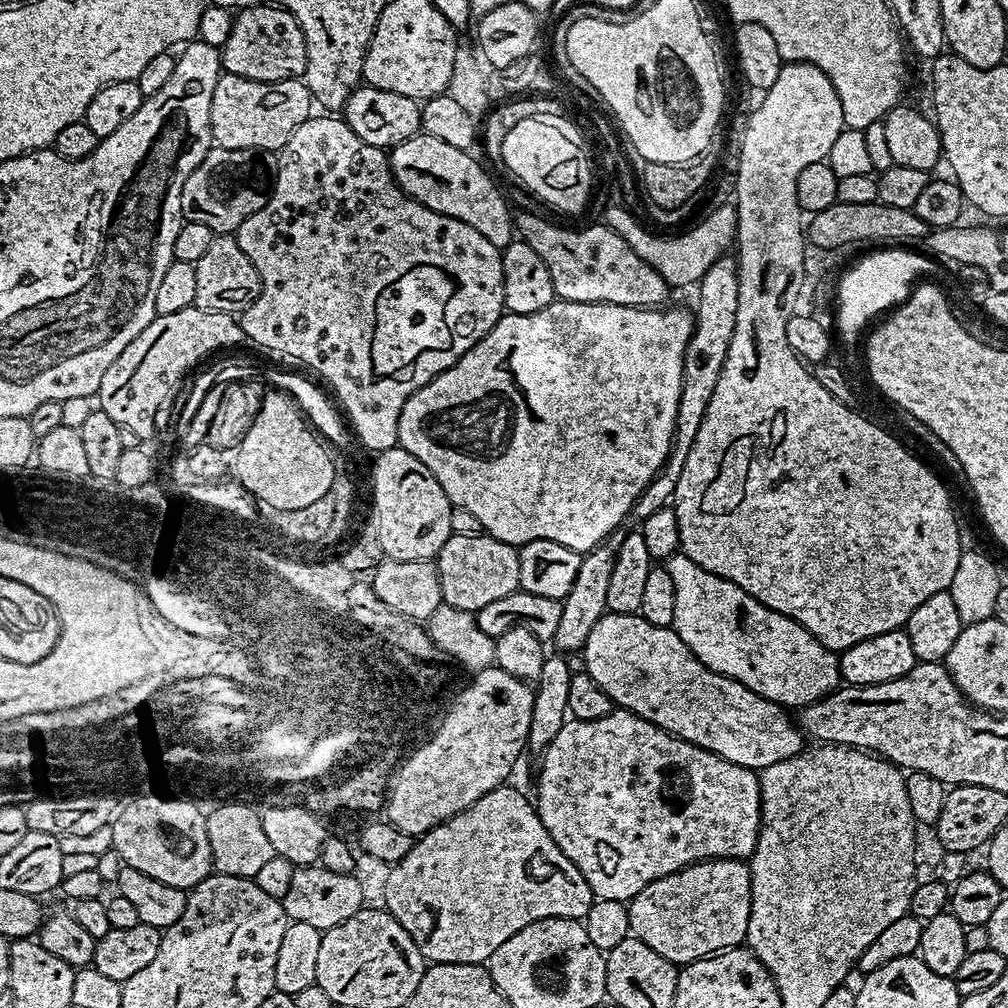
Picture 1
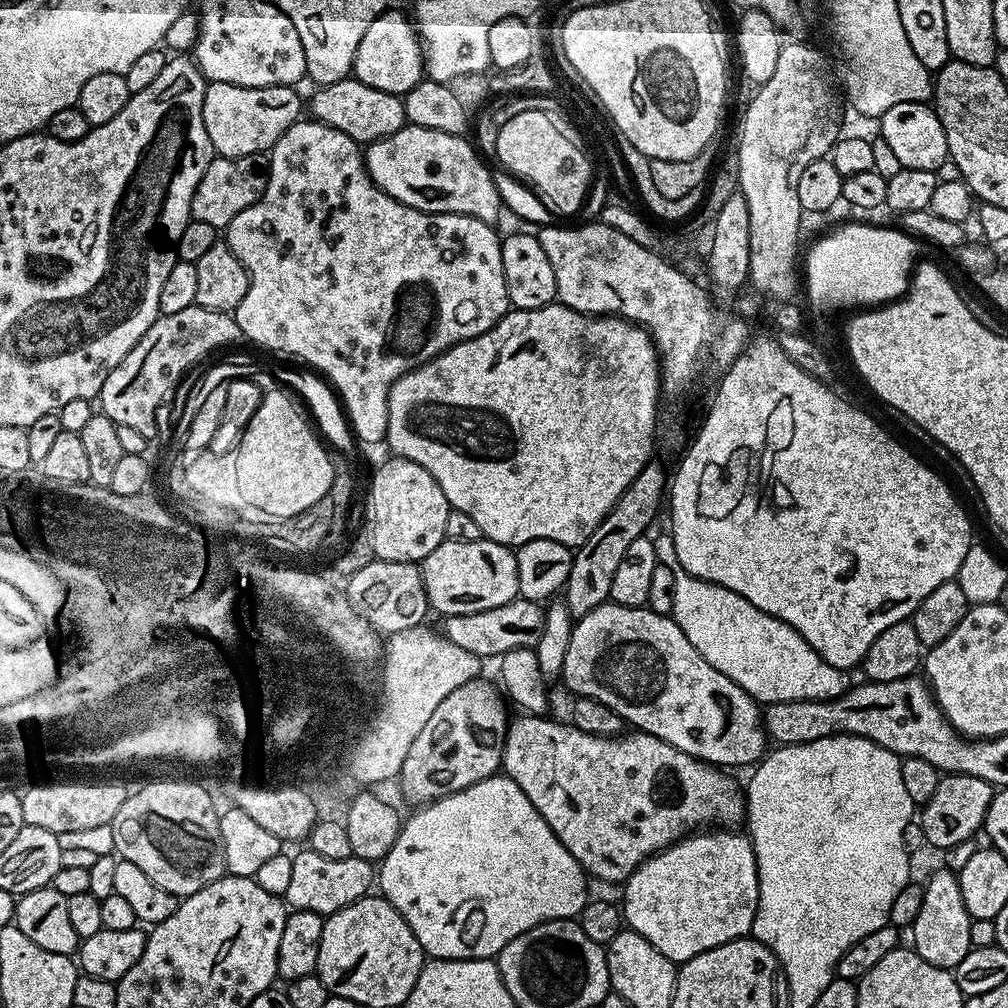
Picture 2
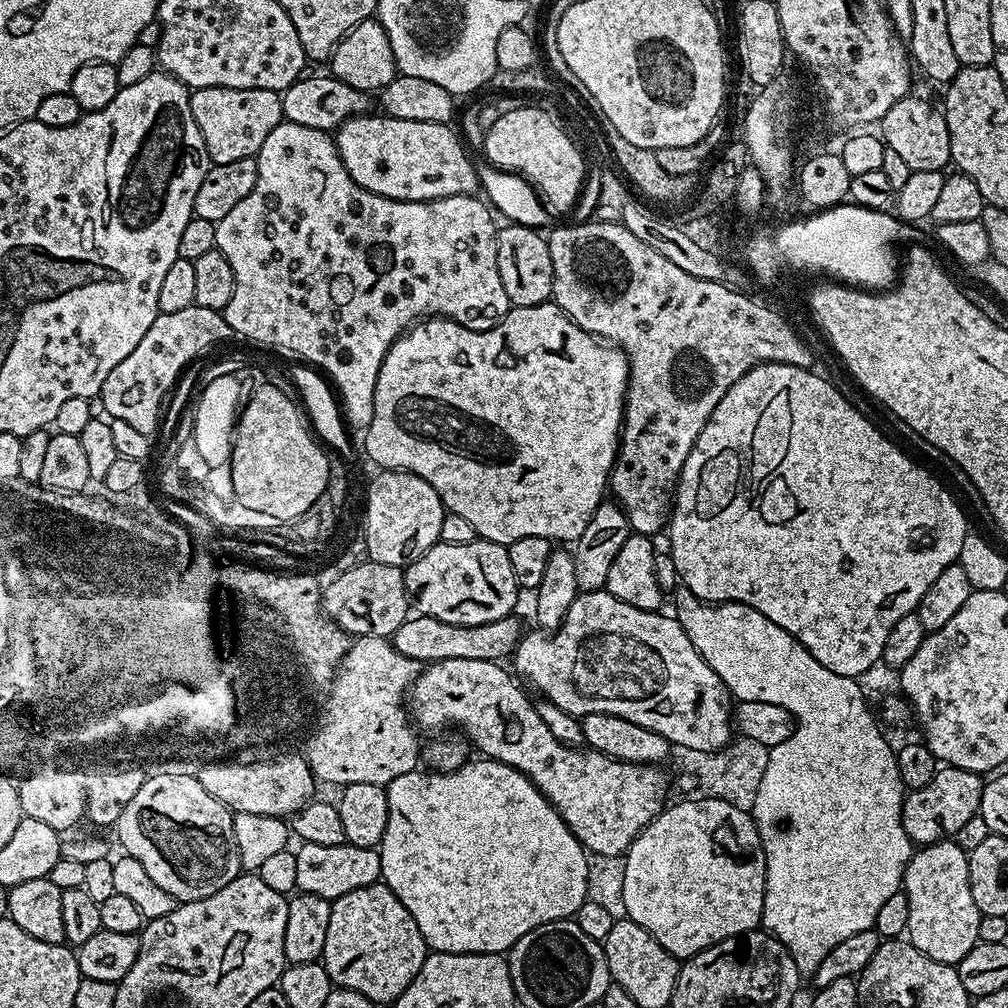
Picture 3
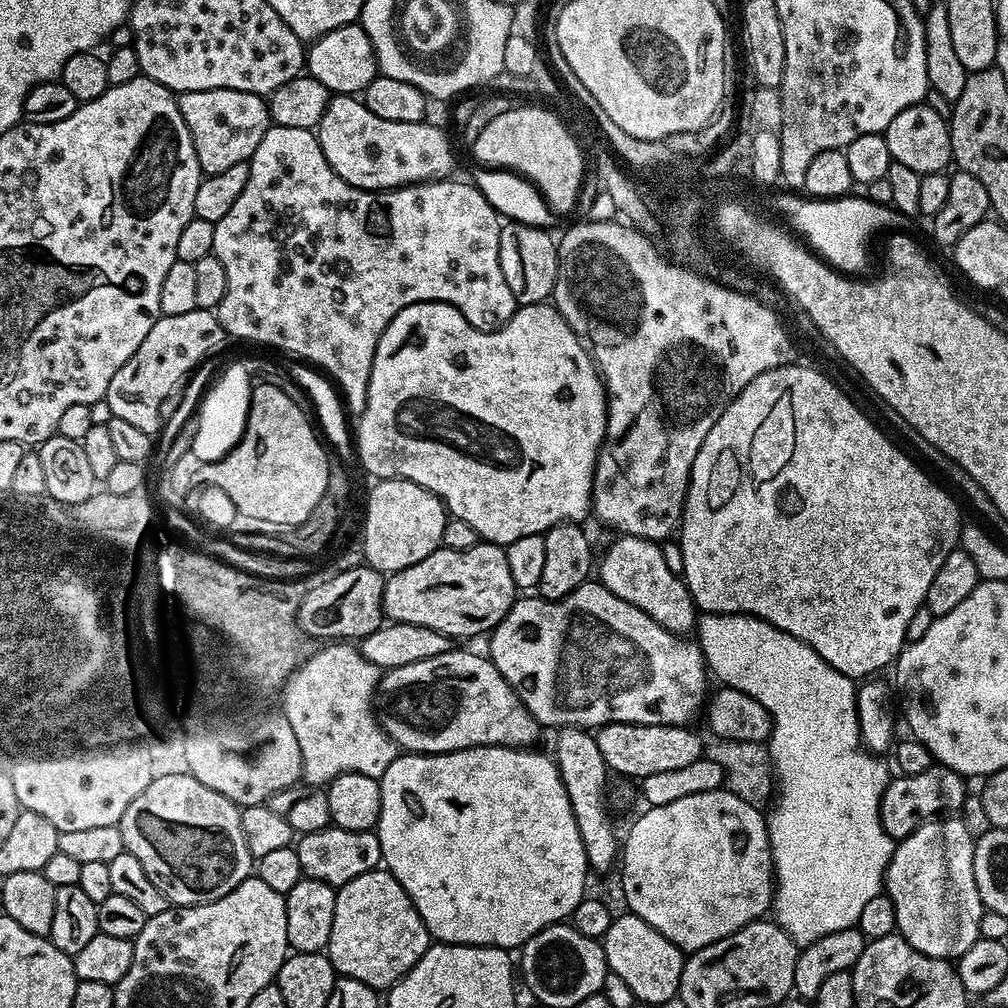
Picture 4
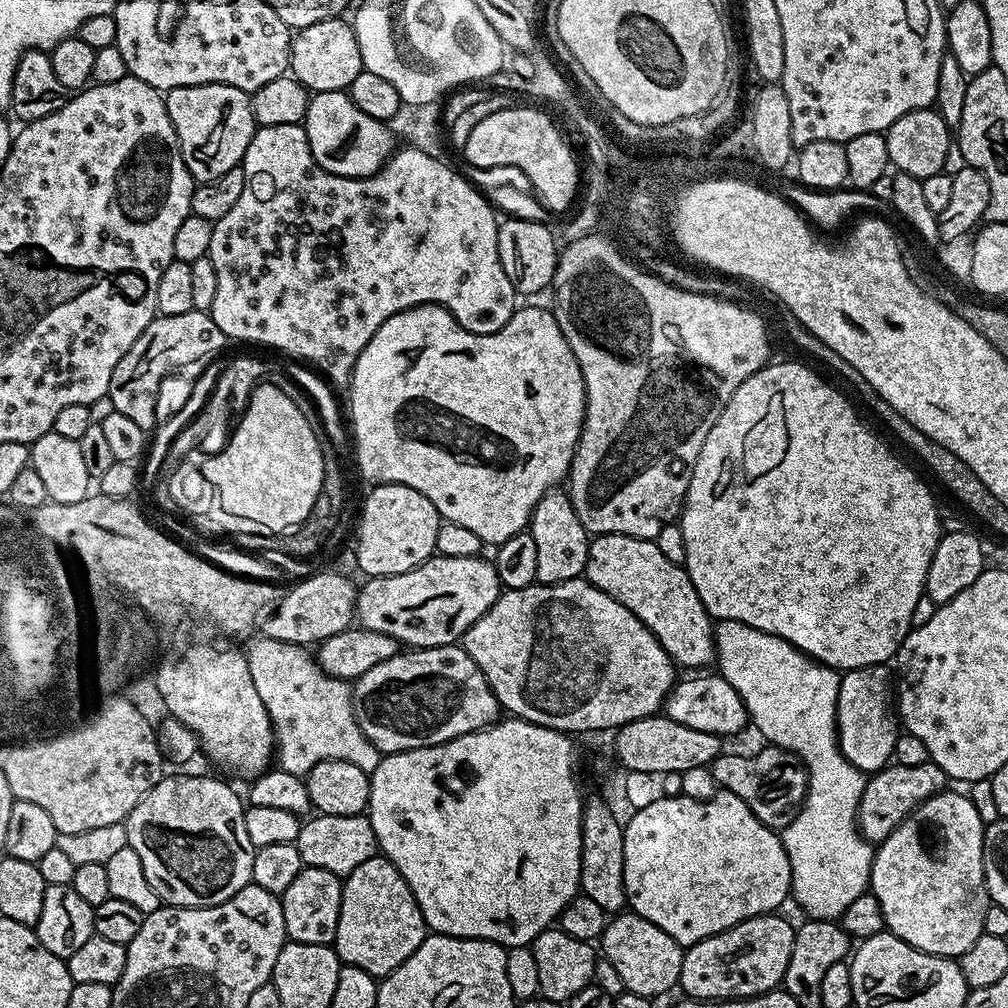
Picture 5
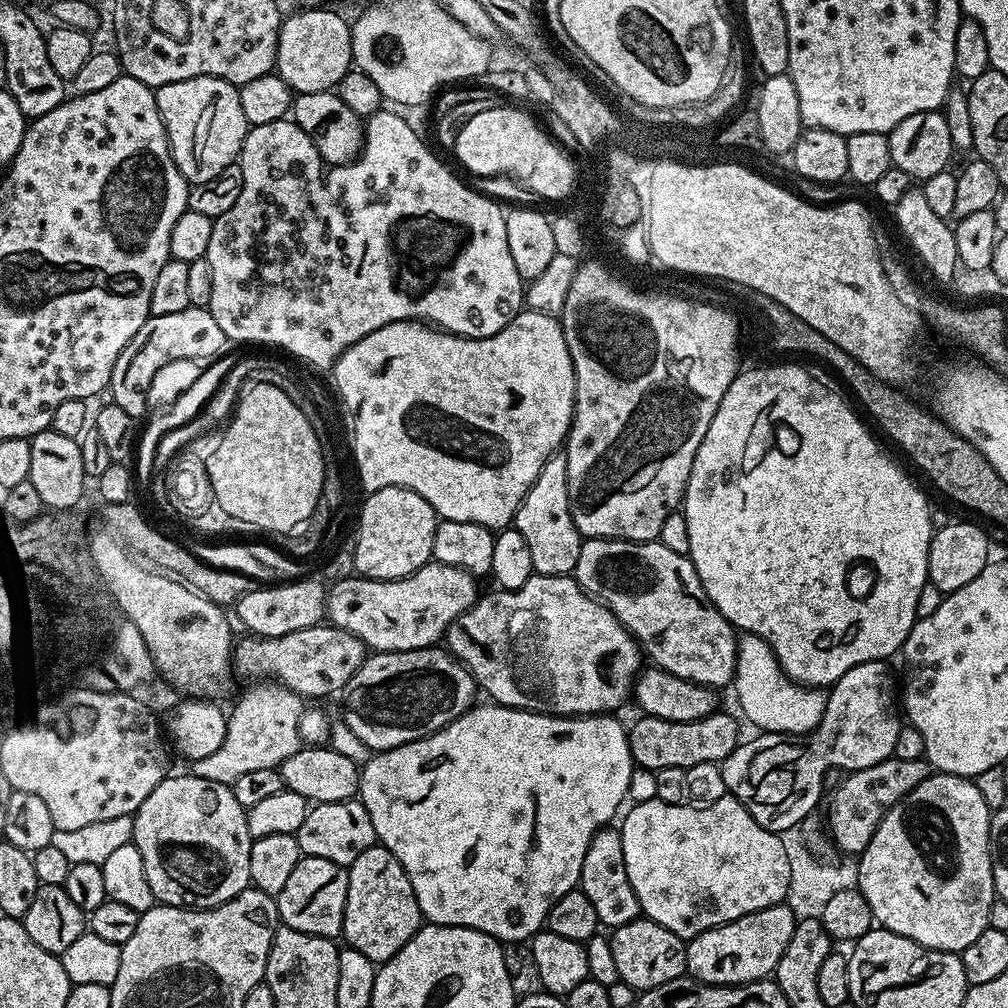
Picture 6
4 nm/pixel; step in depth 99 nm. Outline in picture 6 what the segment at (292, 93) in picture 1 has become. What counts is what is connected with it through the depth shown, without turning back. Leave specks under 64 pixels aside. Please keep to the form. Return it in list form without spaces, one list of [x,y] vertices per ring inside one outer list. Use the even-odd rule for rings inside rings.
[[[217,76],[186,78],[155,89],[158,114],[168,135],[178,170],[189,185],[210,182],[237,163],[249,124],[242,114],[242,100],[237,85]]]

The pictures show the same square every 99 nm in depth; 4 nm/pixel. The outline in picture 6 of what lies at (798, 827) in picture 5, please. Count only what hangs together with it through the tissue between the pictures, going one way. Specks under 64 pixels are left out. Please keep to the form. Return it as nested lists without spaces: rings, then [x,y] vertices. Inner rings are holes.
[[[747,634],[741,635],[736,645],[735,688],[744,711],[743,719],[765,733],[807,733],[818,727],[828,700],[821,689],[794,684],[787,679],[772,648],[764,640]]]

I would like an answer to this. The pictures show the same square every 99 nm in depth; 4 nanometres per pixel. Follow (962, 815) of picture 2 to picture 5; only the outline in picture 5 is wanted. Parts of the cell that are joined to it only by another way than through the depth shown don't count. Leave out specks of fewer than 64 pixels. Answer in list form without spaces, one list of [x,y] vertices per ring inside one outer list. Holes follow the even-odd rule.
[[[892,762],[879,772],[871,773],[865,779],[862,798],[856,811],[856,827],[859,828],[861,836],[869,844],[878,846],[919,804],[945,791],[944,783],[944,771],[931,762],[922,766],[902,766]]]

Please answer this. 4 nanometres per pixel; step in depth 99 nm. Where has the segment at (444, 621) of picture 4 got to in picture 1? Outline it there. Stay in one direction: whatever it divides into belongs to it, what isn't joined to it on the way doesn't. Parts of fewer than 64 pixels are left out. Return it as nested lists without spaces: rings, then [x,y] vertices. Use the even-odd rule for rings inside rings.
[[[490,535],[451,536],[434,560],[444,595],[443,603],[475,614],[482,606],[490,606],[490,602],[506,598],[506,594],[520,588],[519,561],[520,553],[513,545]]]

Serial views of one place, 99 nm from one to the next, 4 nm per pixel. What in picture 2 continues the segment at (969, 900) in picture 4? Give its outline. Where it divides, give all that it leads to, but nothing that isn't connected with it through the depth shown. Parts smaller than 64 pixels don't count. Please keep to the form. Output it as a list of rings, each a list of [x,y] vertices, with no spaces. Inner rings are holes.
[[[941,870],[933,874],[923,887],[921,910],[910,927],[911,947],[919,956],[926,958],[926,962],[939,968],[954,970],[958,962],[962,962],[962,958],[966,958],[966,954],[973,949],[970,942],[973,919],[966,910],[966,902],[962,902],[960,877],[955,871]]]

